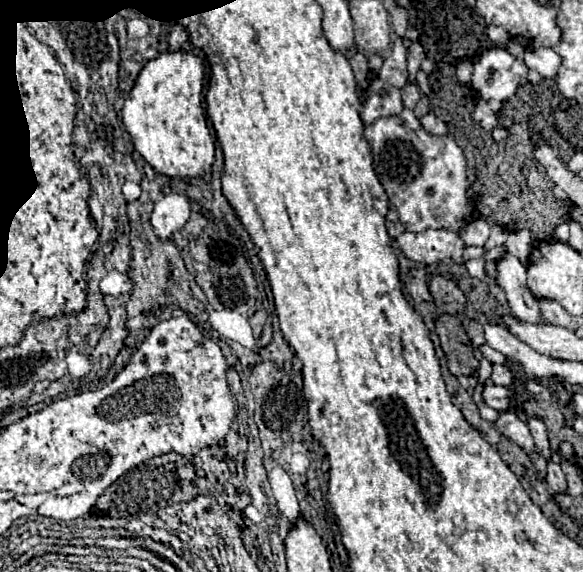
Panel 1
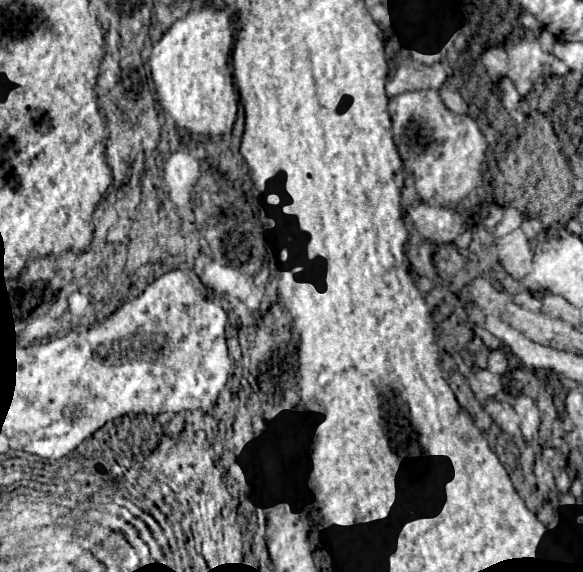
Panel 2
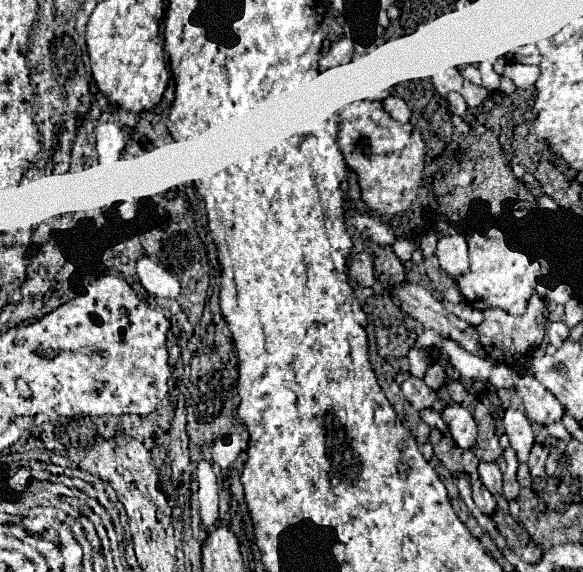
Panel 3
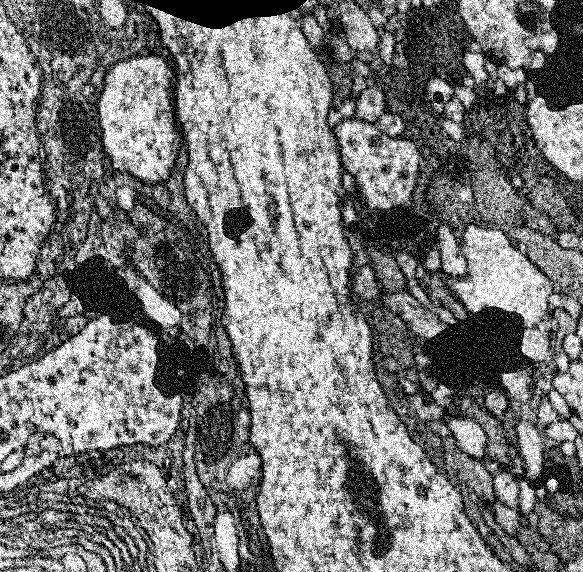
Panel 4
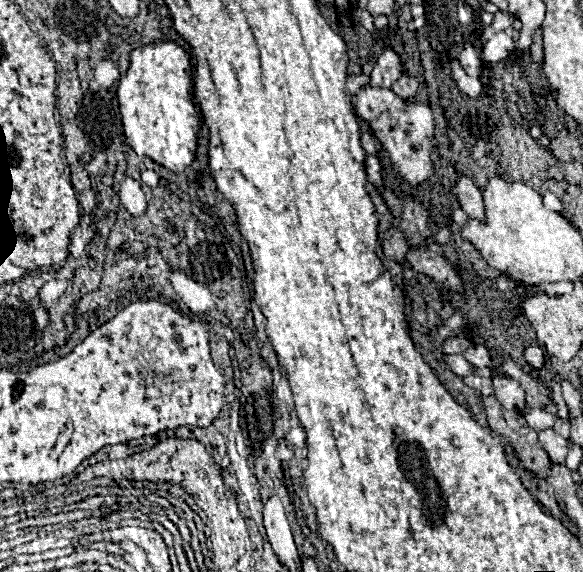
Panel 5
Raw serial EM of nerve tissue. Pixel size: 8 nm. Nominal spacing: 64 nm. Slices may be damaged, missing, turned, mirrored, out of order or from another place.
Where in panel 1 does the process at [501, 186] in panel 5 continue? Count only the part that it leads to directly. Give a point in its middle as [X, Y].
[556, 272]

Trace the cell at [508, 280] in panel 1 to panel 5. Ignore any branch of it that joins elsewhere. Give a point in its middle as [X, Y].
[469, 196]

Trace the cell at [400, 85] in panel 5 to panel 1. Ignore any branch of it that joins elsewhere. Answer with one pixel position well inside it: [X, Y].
[431, 124]

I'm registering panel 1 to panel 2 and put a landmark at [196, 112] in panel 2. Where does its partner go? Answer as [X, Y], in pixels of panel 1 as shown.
[173, 159]

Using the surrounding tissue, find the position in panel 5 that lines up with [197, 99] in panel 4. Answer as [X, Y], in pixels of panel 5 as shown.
[215, 78]

